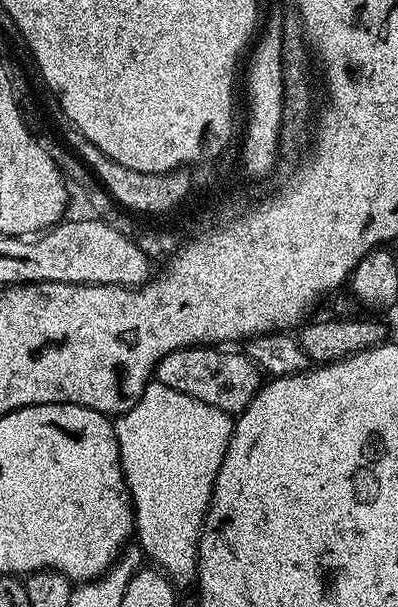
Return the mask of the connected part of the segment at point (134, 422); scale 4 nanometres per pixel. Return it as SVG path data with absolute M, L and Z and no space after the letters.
M151 382L146 385L144 394L140 394L140 402L114 420L114 433L120 446L120 462L130 500L134 503L137 547L153 567L170 579L175 589L182 590L189 584L191 587L198 575L198 539L202 536L202 523L210 509L220 462L224 462L230 437L234 435L231 413L216 410L216 406L208 406L208 402L200 402L188 394L180 394L175 388Z

